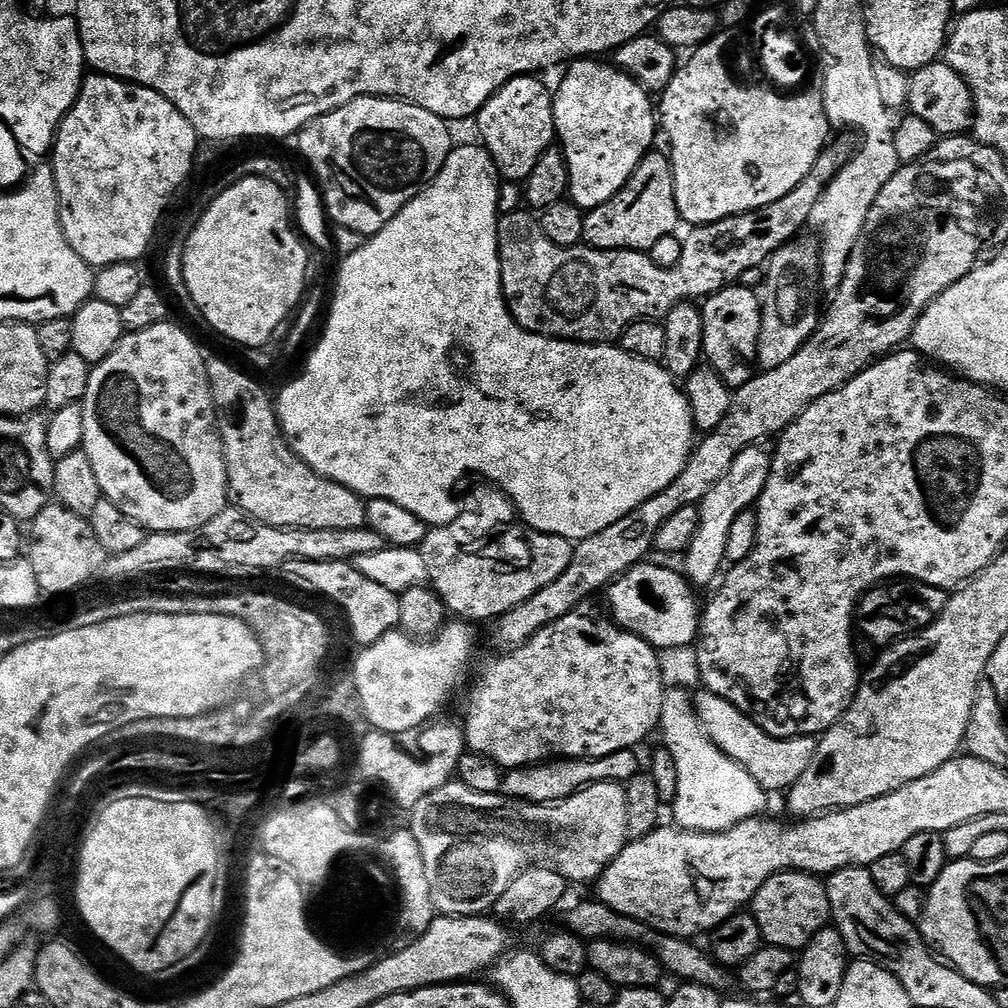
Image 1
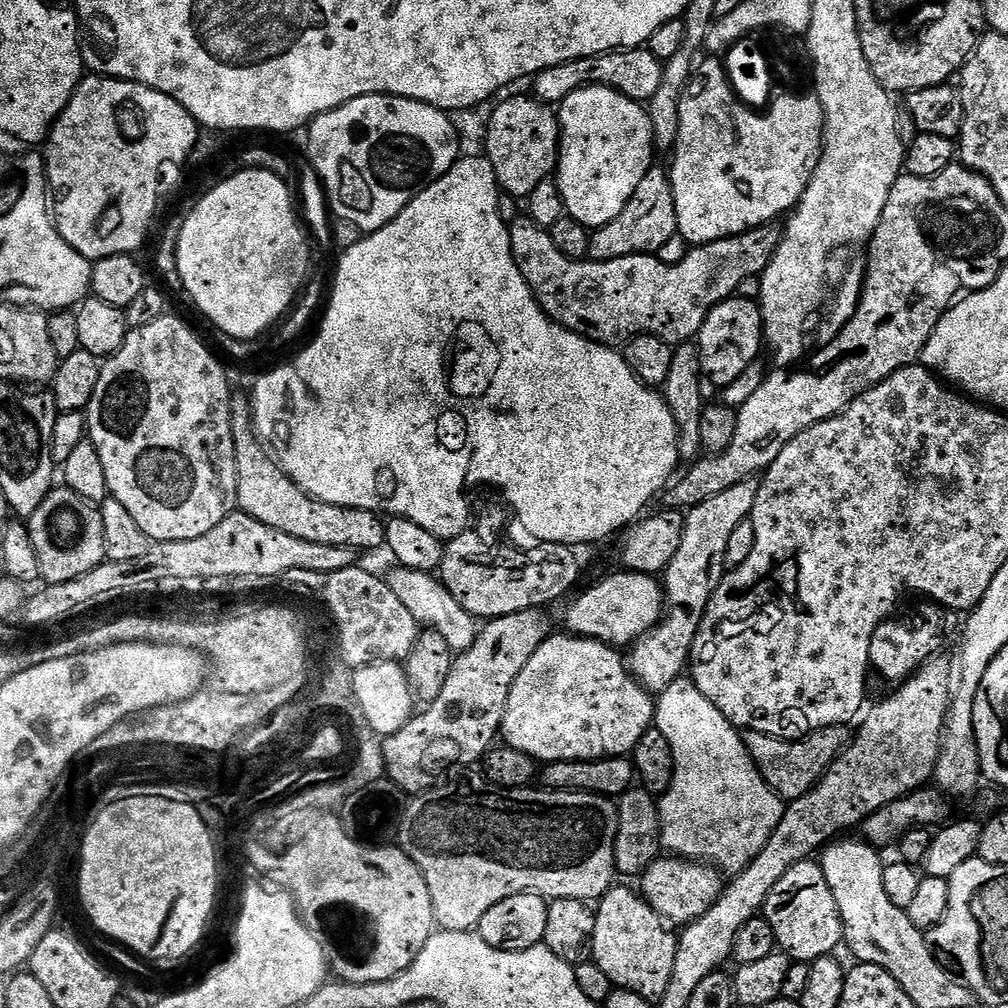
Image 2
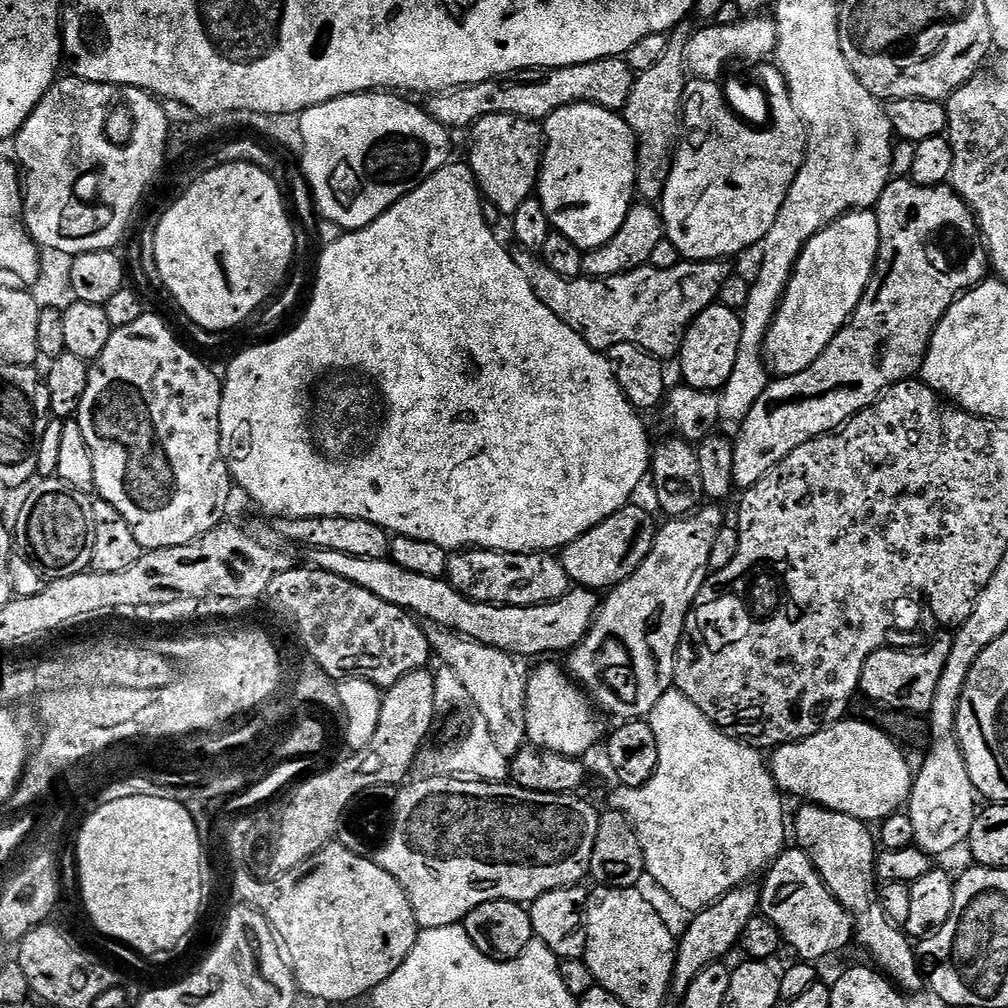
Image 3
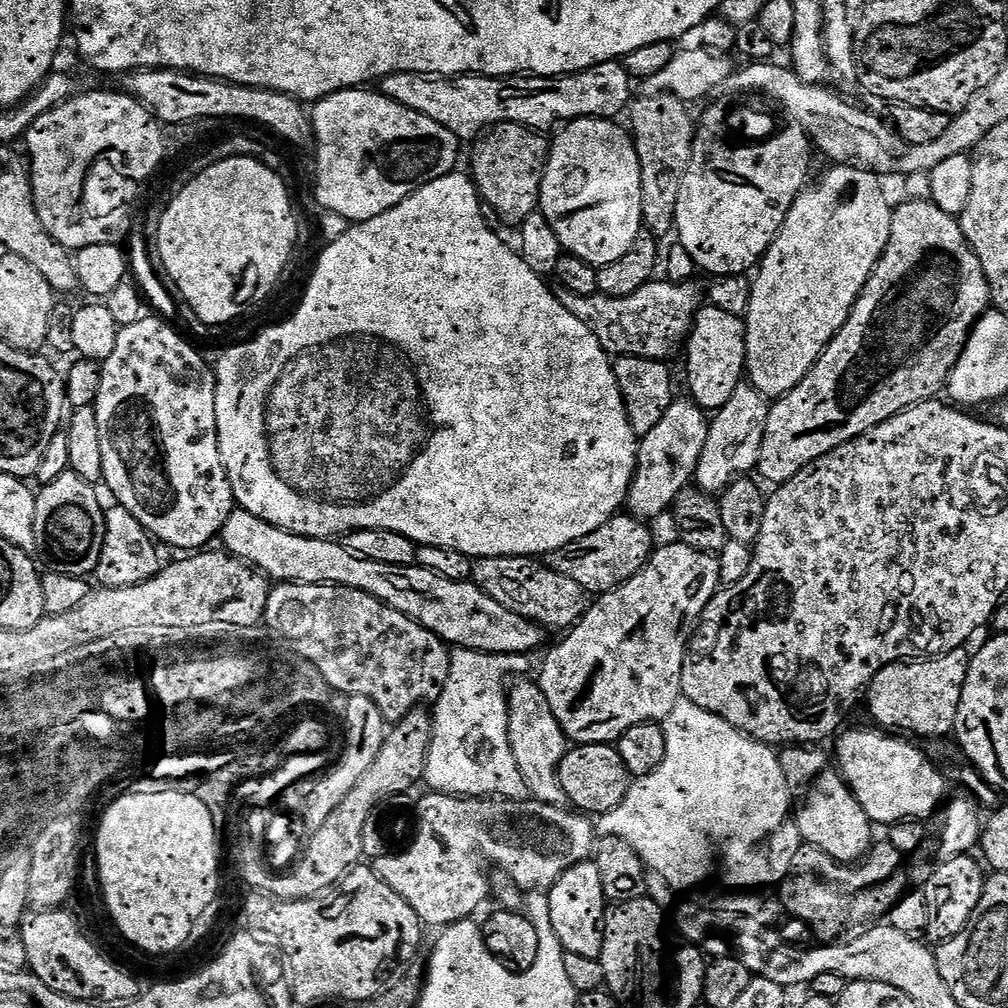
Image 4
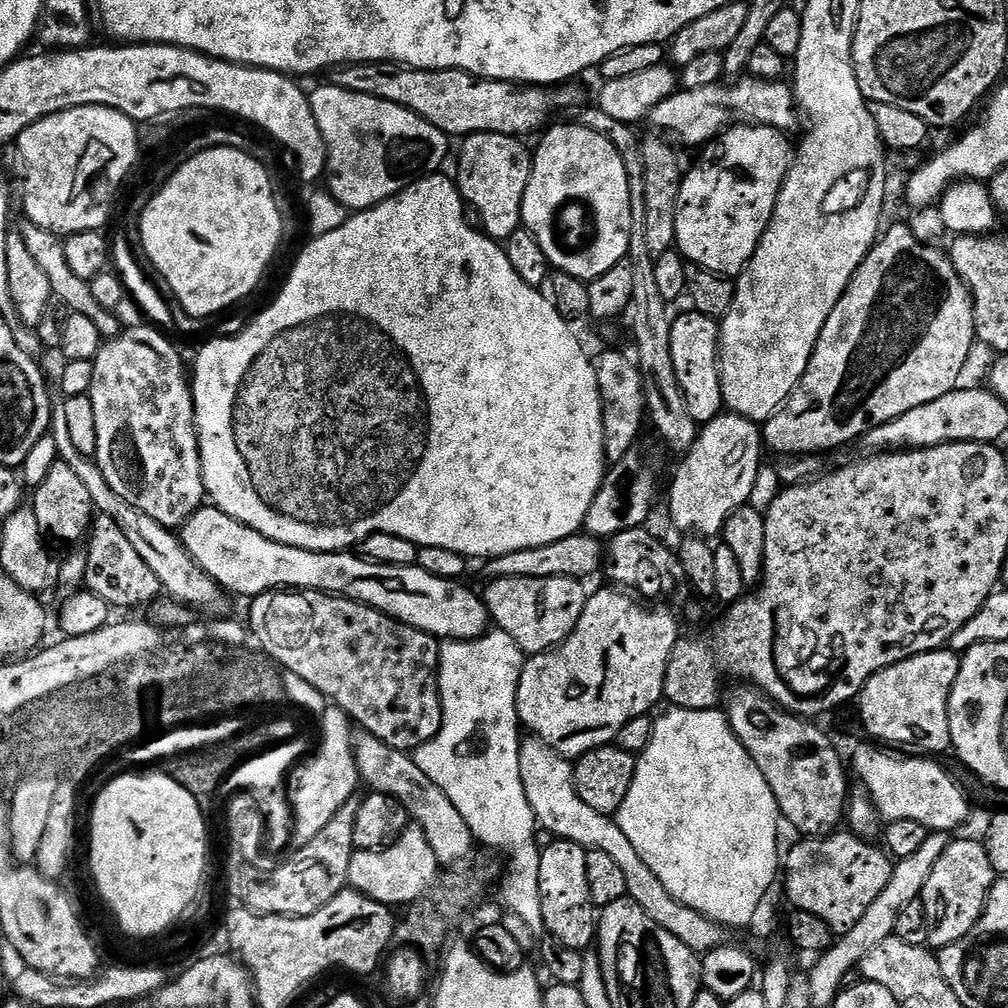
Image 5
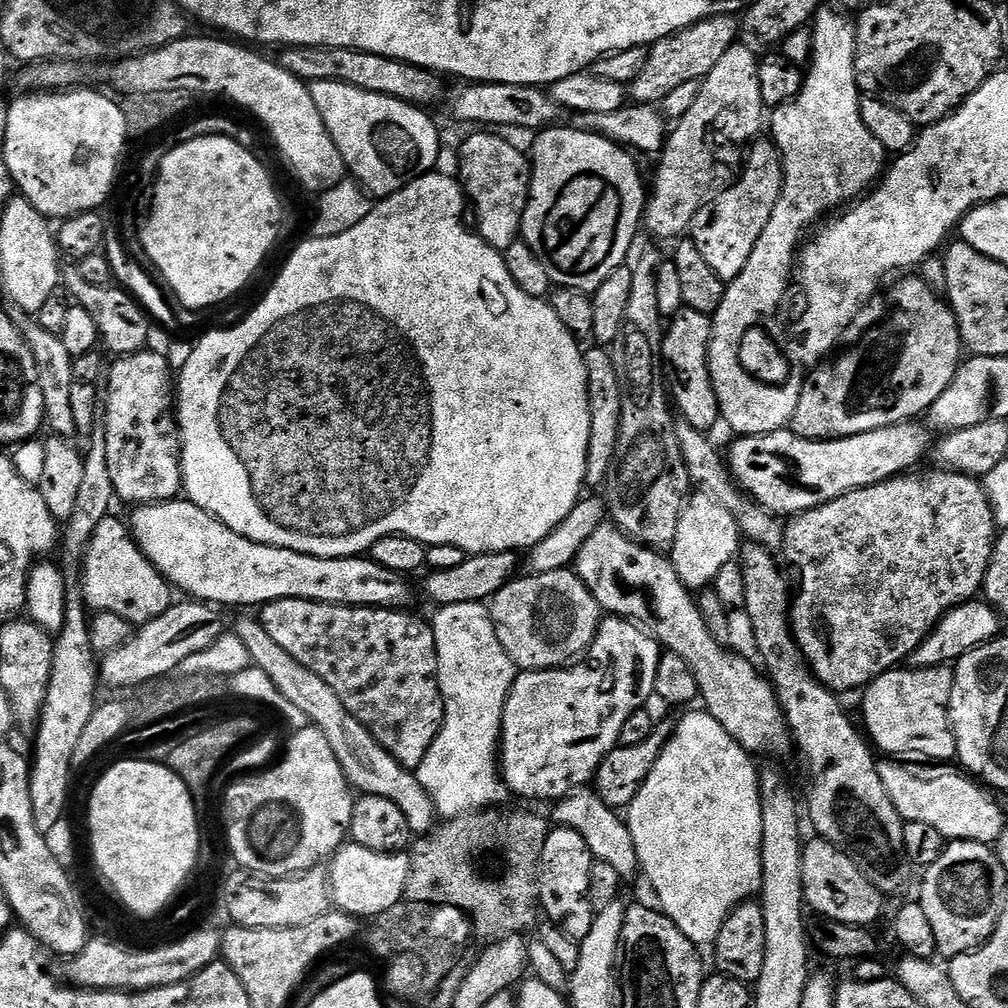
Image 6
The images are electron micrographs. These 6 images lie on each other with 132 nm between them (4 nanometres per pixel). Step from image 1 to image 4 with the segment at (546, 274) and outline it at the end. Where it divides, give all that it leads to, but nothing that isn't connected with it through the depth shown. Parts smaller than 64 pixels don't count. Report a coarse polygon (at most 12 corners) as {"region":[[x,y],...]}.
{"region":[[696,282],[561,291],[613,357],[663,361],[702,307]]}

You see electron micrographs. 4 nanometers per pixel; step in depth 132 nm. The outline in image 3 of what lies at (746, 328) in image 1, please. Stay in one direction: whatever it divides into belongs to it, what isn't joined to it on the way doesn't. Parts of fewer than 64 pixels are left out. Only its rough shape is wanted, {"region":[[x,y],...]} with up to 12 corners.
{"region":[[711,304],[678,357],[683,383],[723,389],[734,374],[744,322]]}

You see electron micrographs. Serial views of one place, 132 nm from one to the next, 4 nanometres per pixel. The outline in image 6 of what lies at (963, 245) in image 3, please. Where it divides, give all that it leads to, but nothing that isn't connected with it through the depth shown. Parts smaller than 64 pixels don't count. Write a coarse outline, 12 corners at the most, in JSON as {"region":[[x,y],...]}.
{"region":[[916,274],[888,337],[800,389],[791,431],[915,421],[960,370],[956,315]]}

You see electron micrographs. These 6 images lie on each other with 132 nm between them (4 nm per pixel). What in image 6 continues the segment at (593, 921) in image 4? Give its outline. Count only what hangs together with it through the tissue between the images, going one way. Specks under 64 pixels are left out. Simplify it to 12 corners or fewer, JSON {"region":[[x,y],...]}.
{"region":[[556,826],[542,851],[539,907],[578,941],[590,934],[593,859]]}

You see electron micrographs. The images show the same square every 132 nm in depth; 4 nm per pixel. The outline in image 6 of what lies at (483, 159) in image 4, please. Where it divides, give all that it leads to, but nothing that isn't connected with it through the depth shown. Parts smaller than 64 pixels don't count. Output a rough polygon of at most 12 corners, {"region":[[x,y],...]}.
{"region":[[503,135],[464,144],[462,191],[492,249],[521,239],[530,160]]}

